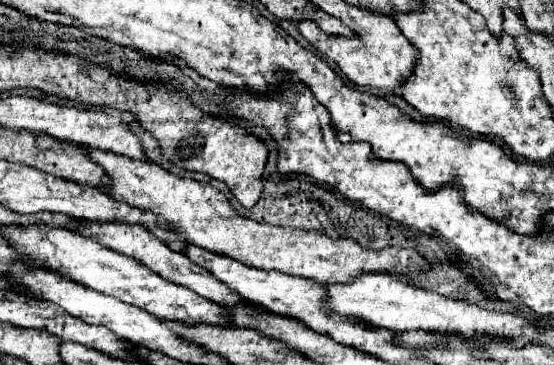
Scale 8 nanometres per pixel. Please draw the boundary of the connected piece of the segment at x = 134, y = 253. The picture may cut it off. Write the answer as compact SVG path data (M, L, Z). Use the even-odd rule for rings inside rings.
M74 218L72 220L72 232L86 236L94 242L98 242L104 248L114 248L114 252L132 256L134 260L138 260L140 264L144 264L146 268L150 268L152 272L156 272L158 276L180 284L184 288L190 288L194 292L198 292L200 296L206 296L208 300L214 300L216 304L224 304L224 306L234 306L238 302L242 302L242 298L236 292L230 292L226 286L222 286L220 280L216 280L214 276L210 276L210 272L206 272L204 268L196 266L194 262L190 262L184 254L170 250L162 240L158 240L150 230L146 230L142 224L126 224L126 222L98 222L98 220L82 220L82 218Z

